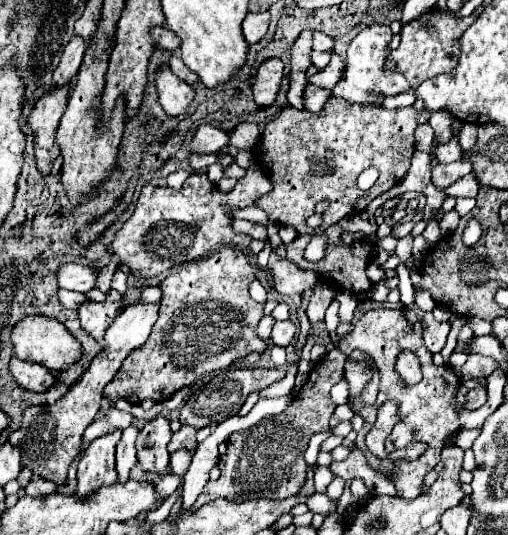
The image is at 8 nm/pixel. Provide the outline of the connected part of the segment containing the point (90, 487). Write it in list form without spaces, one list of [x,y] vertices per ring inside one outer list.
[[[112,432],[90,442],[84,458],[78,464],[78,498],[84,500],[98,488],[118,482],[114,470],[114,448],[118,440],[120,432]]]

